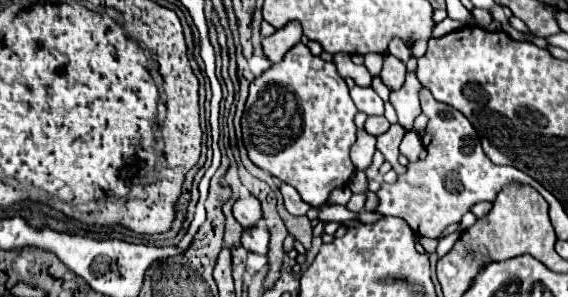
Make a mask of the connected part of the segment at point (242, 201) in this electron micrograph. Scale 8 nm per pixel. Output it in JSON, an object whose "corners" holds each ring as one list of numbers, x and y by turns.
{"corners":[[255,196,239,198,233,206,233,216,245,230,249,230,263,220,263,210,261,210,261,204]]}

